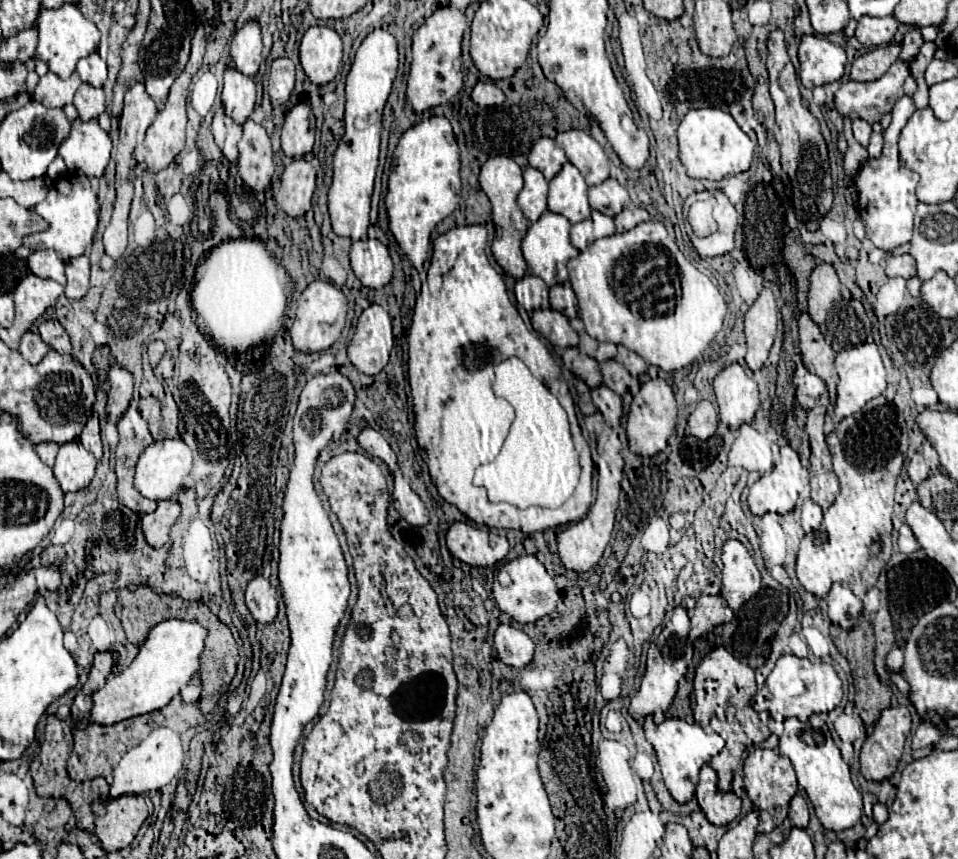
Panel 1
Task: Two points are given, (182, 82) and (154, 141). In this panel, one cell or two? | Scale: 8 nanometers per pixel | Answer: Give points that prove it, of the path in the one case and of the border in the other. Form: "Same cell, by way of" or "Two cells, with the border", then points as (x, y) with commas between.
Same cell, by way of (172, 114)

